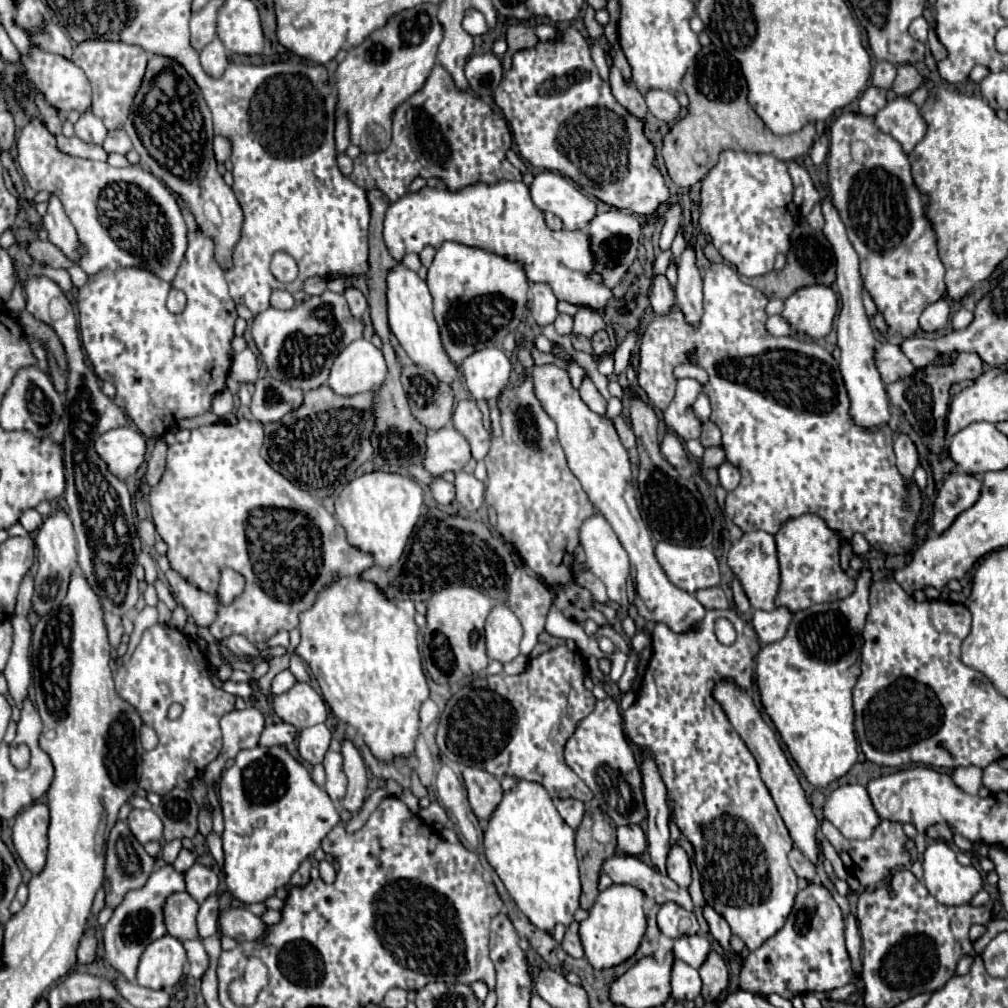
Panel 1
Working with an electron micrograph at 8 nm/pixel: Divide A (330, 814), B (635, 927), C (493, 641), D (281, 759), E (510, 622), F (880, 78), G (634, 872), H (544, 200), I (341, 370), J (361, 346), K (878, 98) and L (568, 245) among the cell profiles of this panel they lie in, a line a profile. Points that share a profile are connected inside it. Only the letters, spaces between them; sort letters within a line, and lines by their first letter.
A D
B
C E
F
G
H
I J
K
L

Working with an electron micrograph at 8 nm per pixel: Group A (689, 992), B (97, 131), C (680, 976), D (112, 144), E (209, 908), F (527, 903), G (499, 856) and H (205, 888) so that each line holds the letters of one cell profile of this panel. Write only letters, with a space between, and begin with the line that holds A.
A C
B
D
E
F G
H

